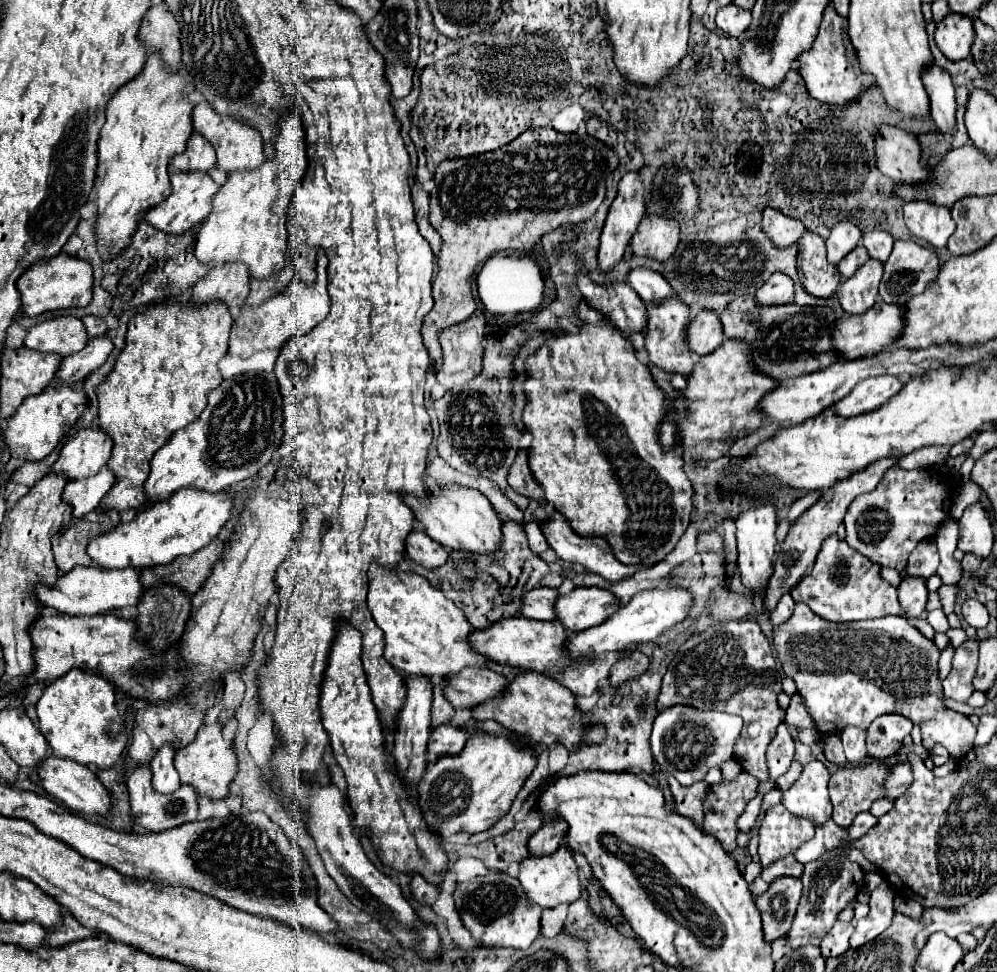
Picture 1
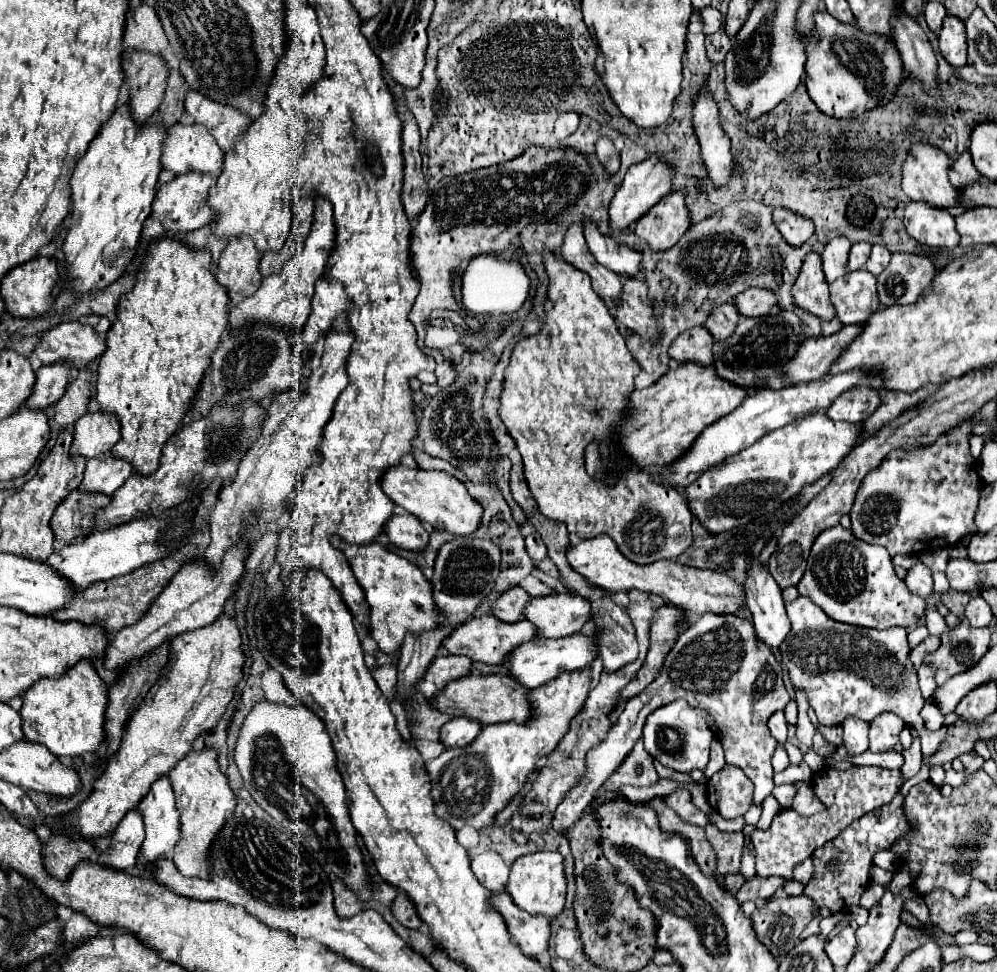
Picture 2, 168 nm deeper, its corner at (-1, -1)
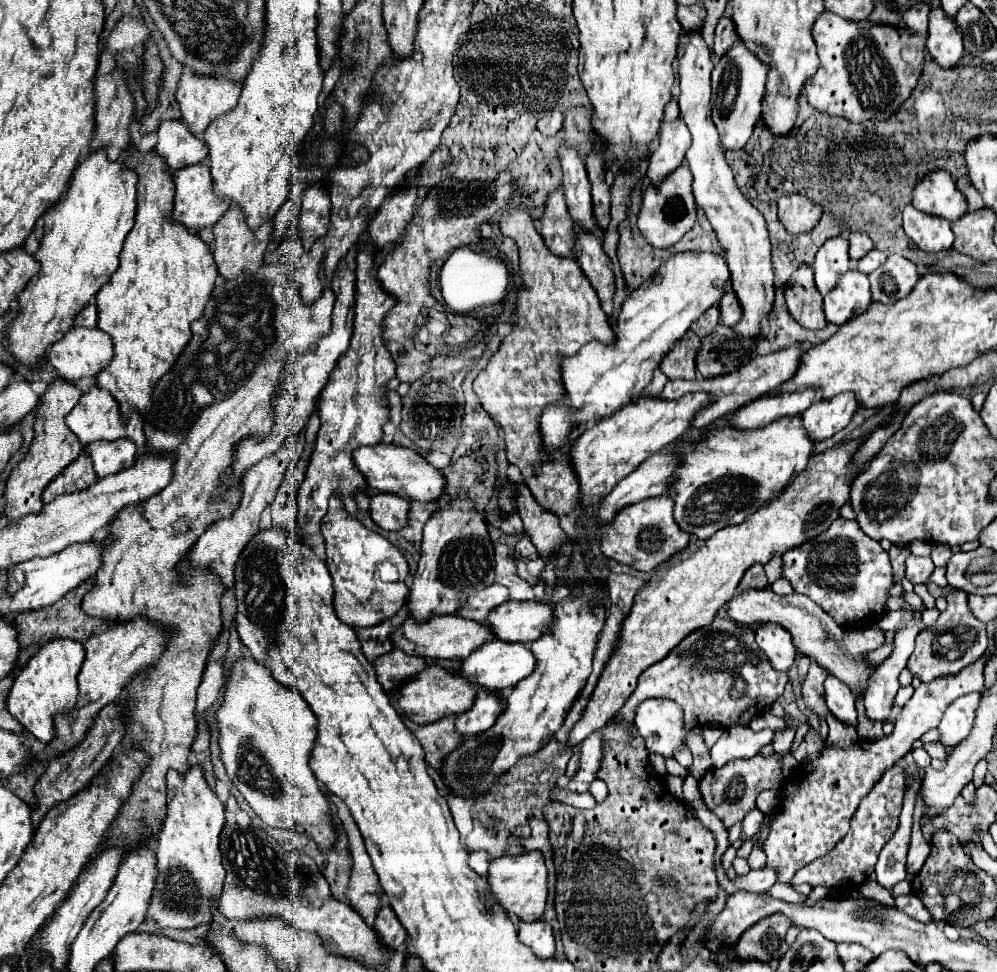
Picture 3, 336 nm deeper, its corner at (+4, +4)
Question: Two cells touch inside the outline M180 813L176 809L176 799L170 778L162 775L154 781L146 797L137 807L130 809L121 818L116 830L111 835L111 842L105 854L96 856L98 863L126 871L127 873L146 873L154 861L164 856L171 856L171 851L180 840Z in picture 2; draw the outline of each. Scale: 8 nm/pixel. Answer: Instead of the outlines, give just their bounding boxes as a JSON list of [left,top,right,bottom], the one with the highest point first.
[[136,775,180,873],[96,807,145,873]]

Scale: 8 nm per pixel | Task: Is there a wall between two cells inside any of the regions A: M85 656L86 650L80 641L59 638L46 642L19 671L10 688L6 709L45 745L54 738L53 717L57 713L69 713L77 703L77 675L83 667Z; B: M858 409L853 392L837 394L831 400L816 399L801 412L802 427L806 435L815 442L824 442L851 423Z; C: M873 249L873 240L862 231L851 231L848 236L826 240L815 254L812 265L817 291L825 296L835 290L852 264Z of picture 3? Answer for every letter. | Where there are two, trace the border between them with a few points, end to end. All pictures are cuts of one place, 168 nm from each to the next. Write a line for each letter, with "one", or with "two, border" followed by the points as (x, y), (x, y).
A: one
B: one
C: two, border (847, 236), (847, 253), (851, 264)

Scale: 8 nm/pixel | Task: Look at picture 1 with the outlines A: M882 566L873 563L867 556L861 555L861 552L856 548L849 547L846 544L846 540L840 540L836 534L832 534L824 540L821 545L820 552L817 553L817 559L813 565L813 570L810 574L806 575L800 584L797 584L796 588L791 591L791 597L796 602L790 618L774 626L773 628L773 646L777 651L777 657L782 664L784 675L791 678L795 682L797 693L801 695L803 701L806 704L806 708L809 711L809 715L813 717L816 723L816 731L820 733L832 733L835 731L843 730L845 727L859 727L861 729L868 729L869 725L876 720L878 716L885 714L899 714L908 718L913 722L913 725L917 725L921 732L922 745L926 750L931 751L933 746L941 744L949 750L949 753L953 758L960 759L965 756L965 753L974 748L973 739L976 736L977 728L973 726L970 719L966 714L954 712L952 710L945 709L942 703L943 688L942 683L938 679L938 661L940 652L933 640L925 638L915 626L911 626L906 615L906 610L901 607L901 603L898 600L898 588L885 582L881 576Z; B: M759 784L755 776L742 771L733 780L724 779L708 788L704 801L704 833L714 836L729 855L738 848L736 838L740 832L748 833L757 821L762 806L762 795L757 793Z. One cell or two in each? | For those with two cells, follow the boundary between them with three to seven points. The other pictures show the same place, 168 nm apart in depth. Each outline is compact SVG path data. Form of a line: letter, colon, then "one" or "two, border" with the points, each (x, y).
A: two, border (796, 603), (800, 601), (822, 618), (837, 622), (872, 619), (889, 614), (906, 616)
B: two, border (758, 795), (755, 795), (746, 804), (738, 816), (735, 825), (740, 831)

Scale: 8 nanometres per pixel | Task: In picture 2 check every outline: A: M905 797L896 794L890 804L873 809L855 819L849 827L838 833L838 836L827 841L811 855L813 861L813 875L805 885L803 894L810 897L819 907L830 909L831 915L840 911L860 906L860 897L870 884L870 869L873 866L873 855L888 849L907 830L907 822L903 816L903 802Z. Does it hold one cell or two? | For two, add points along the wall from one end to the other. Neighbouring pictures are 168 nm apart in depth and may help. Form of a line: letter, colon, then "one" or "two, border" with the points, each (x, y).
A: one

